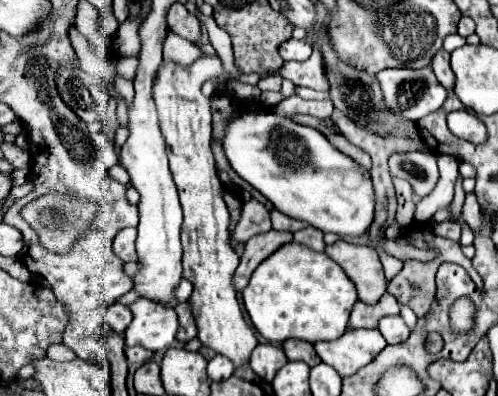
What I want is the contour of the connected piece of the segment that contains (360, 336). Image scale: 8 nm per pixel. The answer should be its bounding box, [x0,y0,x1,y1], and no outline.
[314,328,386,378]

